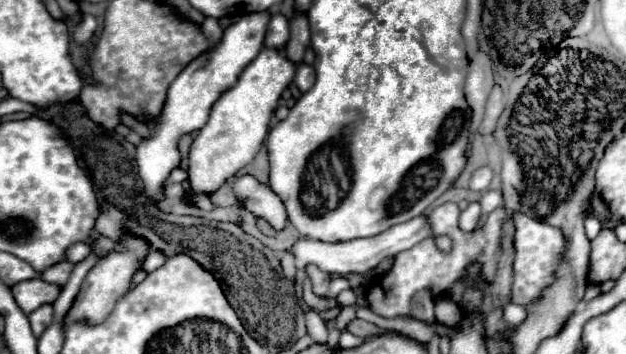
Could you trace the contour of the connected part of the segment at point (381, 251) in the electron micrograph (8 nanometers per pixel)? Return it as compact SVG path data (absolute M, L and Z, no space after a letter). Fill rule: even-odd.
M419 215L411 221L405 221L401 225L395 225L387 231L383 231L381 235L369 237L369 239L353 239L353 241L345 241L345 243L325 243L325 241L317 241L317 239L299 239L295 241L289 251L295 257L295 267L297 269L305 269L307 265L317 265L321 271L331 273L331 275L349 275L349 273L359 273L365 275L369 269L375 269L385 257L395 257L397 253L411 249L413 245L421 243L423 239L431 237L431 225L427 215Z

